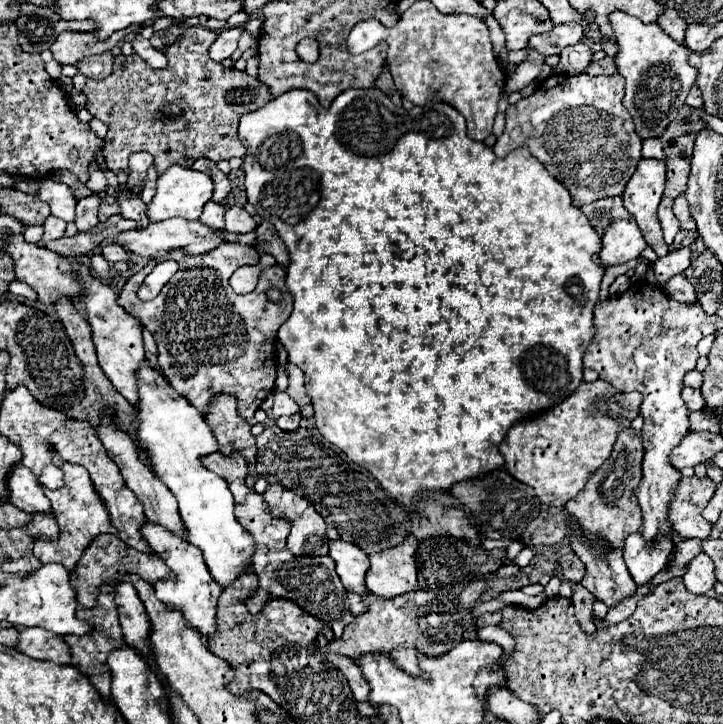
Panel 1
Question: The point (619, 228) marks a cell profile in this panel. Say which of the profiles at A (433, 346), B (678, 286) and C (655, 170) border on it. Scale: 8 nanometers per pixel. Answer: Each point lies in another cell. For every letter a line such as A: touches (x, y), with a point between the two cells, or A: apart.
A: touches (602, 245)
B: apart
C: touches (640, 231)

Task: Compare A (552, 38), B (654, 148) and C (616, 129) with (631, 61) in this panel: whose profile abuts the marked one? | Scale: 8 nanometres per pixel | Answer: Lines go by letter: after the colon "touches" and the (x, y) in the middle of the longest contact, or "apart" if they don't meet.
A: apart
B: touches (651, 138)
C: touches (627, 109)

